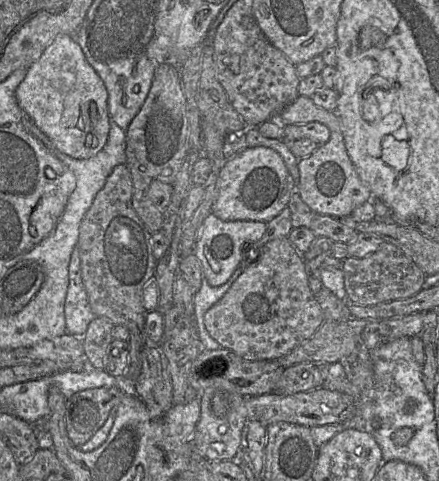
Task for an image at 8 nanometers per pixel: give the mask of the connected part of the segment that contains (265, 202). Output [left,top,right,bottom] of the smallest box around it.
[211,146,296,223]

